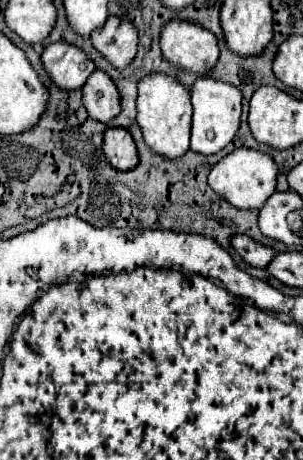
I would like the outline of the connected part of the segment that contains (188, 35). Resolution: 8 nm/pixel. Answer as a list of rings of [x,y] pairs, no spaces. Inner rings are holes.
[[[172,19],[162,27],[160,49],[164,59],[188,71],[208,71],[218,61],[218,39],[198,23]]]

